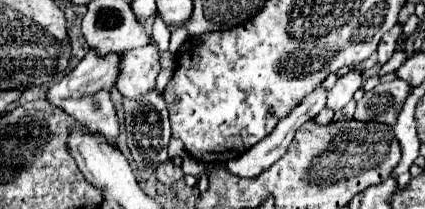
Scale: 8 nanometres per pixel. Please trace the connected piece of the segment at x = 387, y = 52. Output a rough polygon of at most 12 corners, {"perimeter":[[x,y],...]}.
{"perimeter":[[395,24],[377,50],[379,64],[393,56],[395,42],[403,32],[401,24]]}

